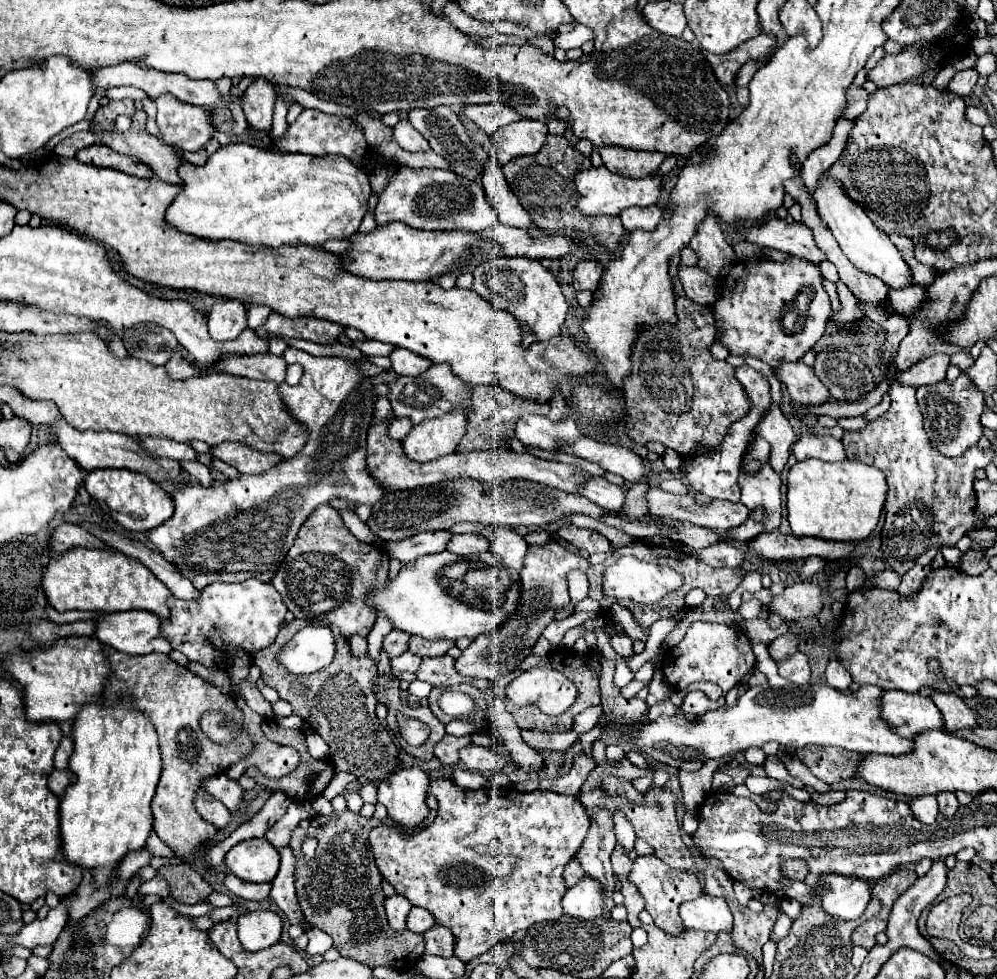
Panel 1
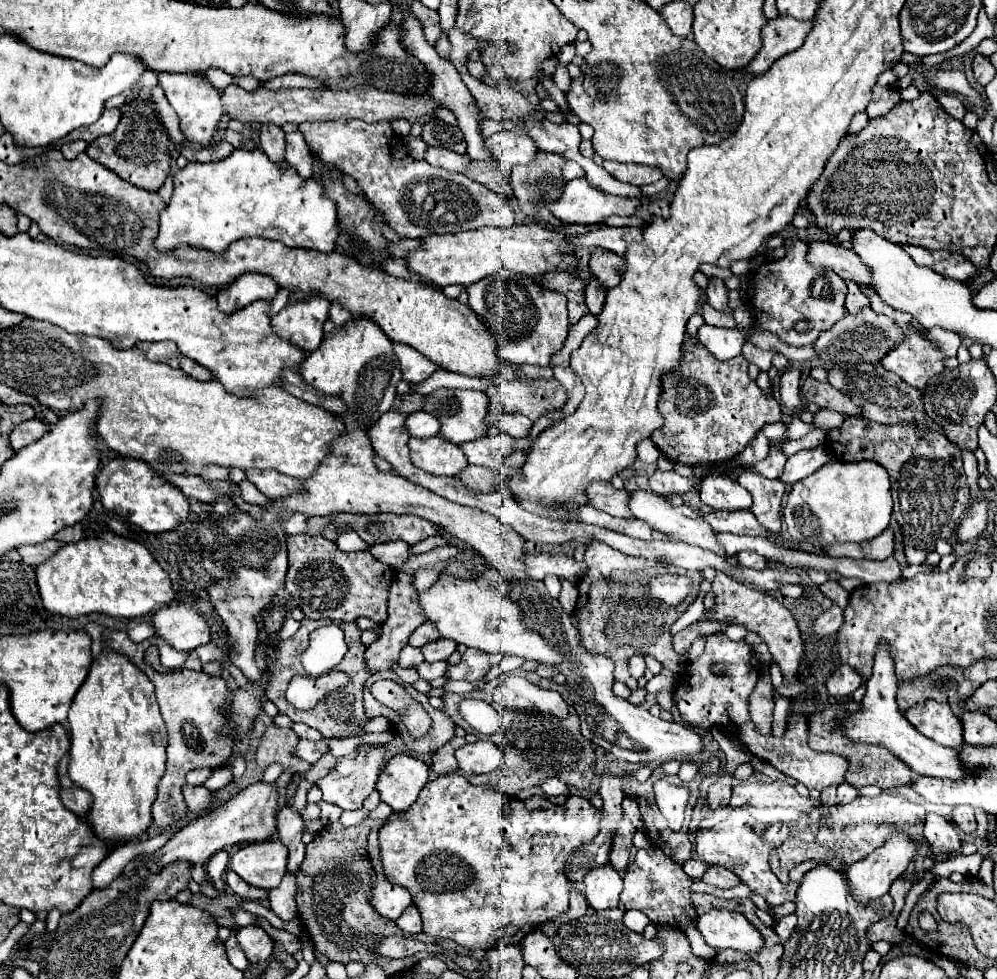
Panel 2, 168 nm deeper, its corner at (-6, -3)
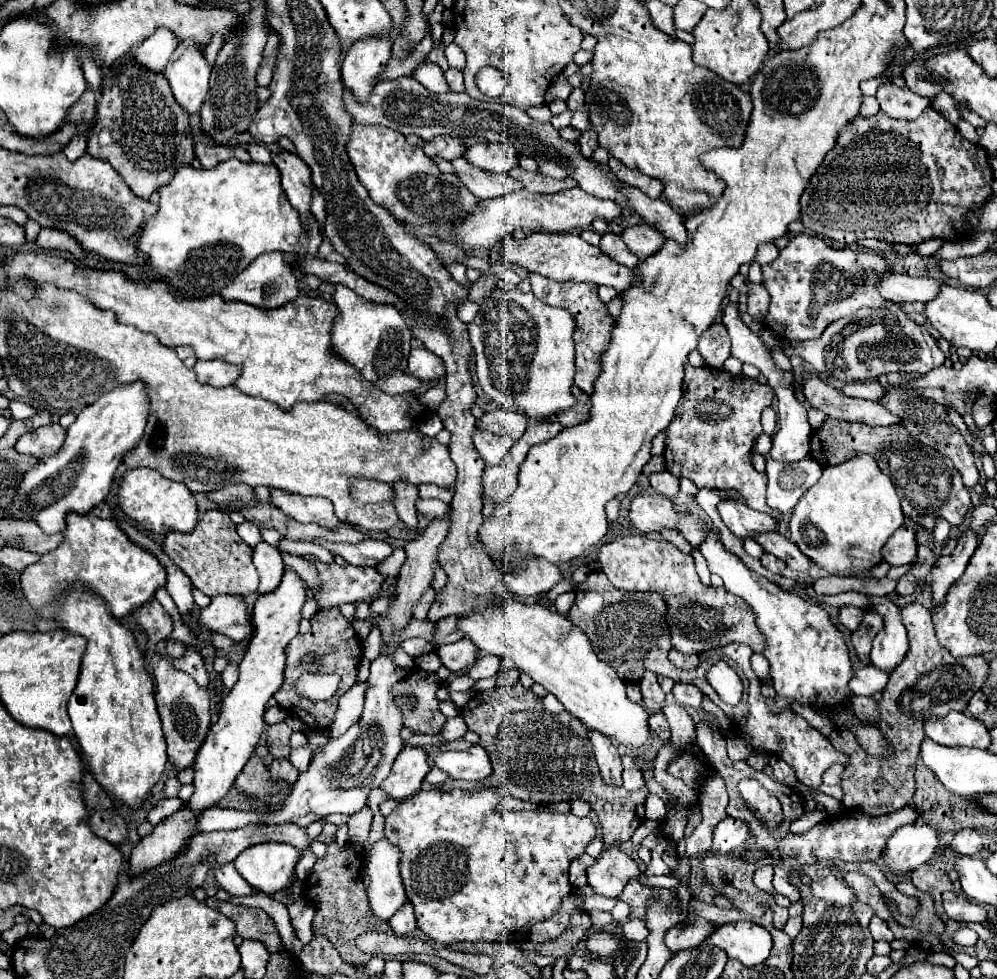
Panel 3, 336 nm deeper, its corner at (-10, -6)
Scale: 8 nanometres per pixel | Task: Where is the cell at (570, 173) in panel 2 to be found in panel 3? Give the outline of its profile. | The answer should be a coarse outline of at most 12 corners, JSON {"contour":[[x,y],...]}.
{"contour":[[522,167],[510,175],[532,193],[558,193],[576,187],[572,177],[552,179]]}

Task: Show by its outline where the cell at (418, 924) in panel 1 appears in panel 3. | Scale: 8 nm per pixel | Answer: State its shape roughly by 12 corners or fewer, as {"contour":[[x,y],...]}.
{"contour":[[406,901],[390,927],[396,935],[408,935],[416,929],[412,903]]}

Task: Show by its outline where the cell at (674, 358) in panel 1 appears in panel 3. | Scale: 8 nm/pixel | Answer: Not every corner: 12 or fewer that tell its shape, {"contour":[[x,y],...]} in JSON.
{"contour":[[686,365],[666,429],[666,469],[698,489],[734,489],[756,511],[752,467],[774,391]]}

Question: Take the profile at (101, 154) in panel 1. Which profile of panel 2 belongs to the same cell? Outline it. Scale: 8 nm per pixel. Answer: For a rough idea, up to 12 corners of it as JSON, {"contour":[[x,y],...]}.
{"contour":[[130,98],[114,134],[86,154],[120,178],[158,190],[170,140],[154,104]]}

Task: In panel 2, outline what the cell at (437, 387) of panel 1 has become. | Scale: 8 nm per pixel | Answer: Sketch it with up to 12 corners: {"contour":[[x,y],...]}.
{"contour":[[438,388],[424,412],[440,434],[464,444],[488,434],[480,390]]}

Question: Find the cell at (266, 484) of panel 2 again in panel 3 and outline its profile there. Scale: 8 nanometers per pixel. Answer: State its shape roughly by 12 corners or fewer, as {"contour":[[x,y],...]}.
{"contour":[[270,489],[272,505],[300,523],[336,529],[324,497]]}

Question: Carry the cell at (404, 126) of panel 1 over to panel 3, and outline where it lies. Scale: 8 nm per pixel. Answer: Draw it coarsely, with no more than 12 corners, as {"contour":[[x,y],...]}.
{"contour":[[462,157],[452,161],[478,199],[494,199],[524,185],[508,173],[488,173]]}

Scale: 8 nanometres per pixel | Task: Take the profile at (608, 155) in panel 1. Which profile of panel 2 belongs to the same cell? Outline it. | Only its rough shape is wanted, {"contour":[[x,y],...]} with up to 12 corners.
{"contour":[[608,162],[604,168],[616,180],[644,186],[662,178],[652,166]]}

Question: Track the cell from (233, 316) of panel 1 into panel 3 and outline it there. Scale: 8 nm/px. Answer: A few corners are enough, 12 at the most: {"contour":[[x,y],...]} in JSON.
{"contour":[[264,253],[220,295],[278,309],[300,295],[284,253]]}

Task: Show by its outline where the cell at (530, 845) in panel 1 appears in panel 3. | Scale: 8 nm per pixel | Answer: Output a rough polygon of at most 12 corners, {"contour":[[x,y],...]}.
{"contour":[[432,789],[386,817],[416,923],[526,941],[590,817]]}

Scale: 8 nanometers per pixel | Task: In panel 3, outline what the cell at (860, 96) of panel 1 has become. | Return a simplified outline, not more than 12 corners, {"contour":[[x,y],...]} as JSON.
{"contour":[[888,81],[876,99],[892,119],[916,119],[932,99]]}

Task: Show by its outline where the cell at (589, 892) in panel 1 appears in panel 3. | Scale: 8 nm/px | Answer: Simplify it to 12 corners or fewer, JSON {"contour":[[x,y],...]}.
{"contour":[[620,847],[604,849],[588,867],[588,885],[618,897],[640,875]]}

